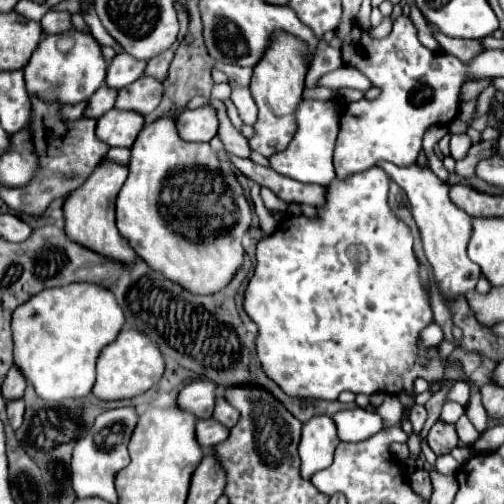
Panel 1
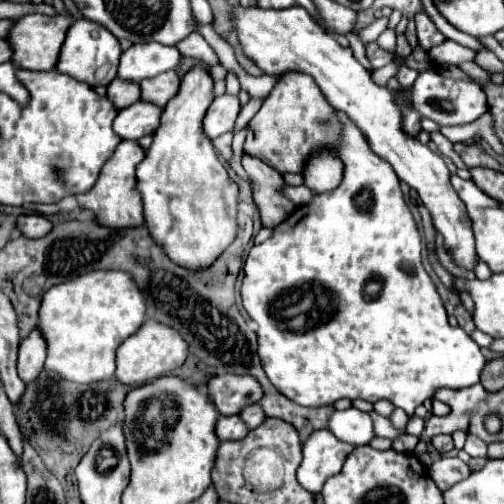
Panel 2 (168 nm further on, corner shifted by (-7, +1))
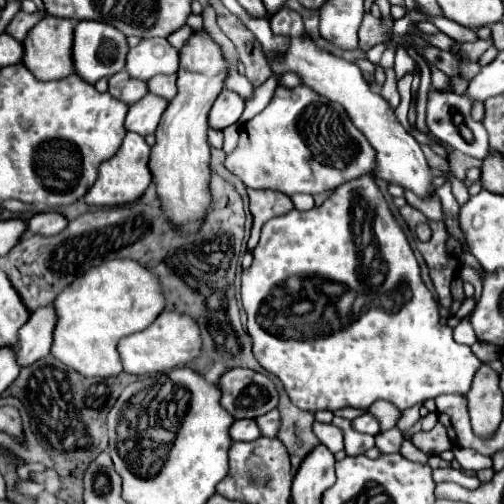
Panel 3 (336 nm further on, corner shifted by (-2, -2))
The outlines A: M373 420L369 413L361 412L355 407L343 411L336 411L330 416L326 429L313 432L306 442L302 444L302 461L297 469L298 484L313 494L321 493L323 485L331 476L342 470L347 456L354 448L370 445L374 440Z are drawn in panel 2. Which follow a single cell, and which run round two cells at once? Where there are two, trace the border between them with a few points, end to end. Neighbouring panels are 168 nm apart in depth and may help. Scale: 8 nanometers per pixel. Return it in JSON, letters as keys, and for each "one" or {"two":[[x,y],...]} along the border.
{"A":{"two":[[326,429],[342,441],[347,441],[355,447]]}}

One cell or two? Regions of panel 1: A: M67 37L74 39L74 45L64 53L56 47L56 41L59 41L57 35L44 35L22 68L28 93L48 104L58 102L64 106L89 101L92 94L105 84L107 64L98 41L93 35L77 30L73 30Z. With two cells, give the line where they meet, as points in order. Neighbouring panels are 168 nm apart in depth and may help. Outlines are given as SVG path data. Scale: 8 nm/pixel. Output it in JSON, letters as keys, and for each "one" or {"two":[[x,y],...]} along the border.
{"A":"one"}

